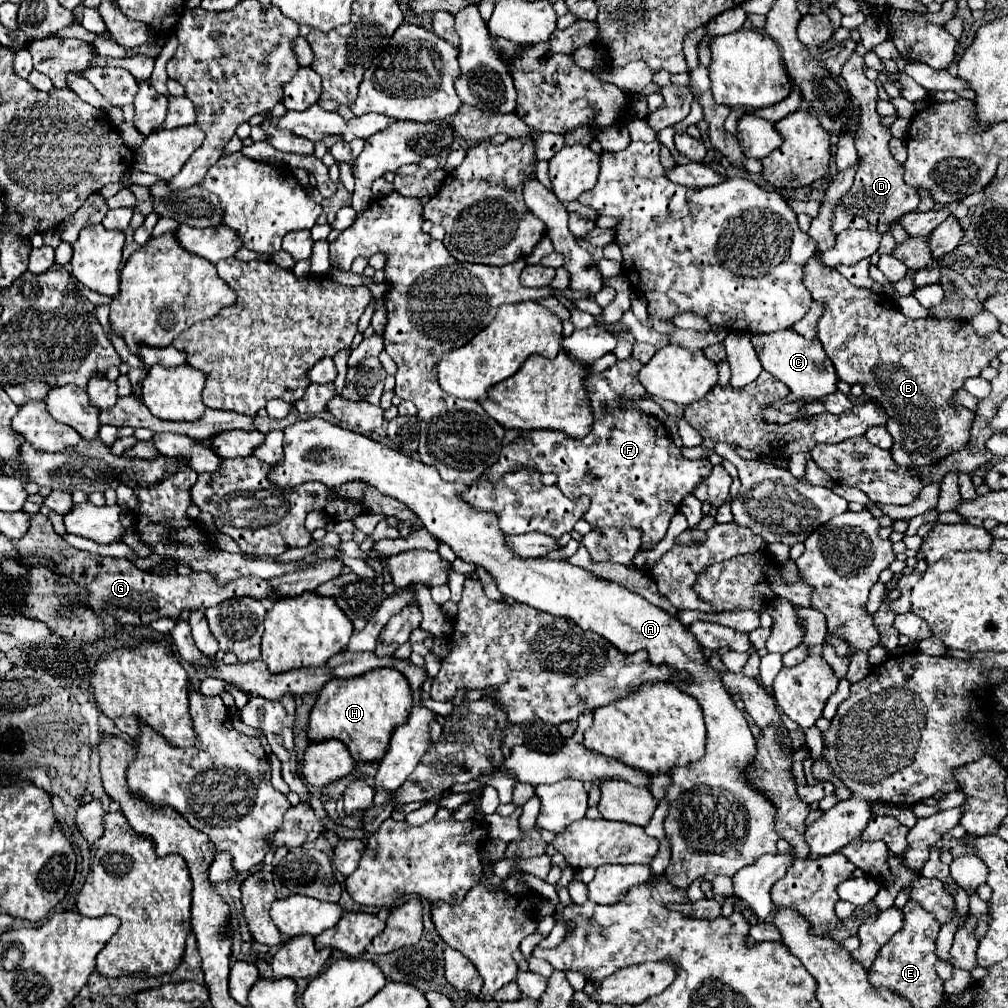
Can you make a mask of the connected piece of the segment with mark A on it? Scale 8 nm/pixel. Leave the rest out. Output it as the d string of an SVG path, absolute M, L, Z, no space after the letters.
M314 416L314 418L302 420L302 422L296 422L296 424L284 428L284 460L270 466L268 480L280 488L298 486L304 482L322 482L326 486L340 486L350 480L364 480L364 482L372 484L378 492L392 496L392 498L400 500L402 504L406 504L414 514L418 514L424 528L430 534L434 534L440 542L448 544L456 552L456 556L460 556L466 562L486 568L496 578L498 590L504 596L510 596L516 602L524 602L536 610L550 612L554 616L566 616L566 618L574 620L582 630L592 630L592 632L604 636L624 654L634 654L638 650L646 650L648 658L654 666L668 666L670 670L688 672L690 674L688 680L682 682L682 680L674 678L674 680L670 680L670 684L678 686L682 692L686 692L688 696L698 700L698 704L704 712L708 740L706 740L706 754L700 760L690 762L686 766L676 766L674 770L670 770L670 786L666 788L666 800L668 800L670 808L668 808L668 816L664 820L664 830L672 842L672 858L670 858L670 866L666 868L666 876L670 878L670 882L674 882L674 886L688 888L692 884L692 880L698 876L704 876L704 874L734 876L744 866L754 864L760 856L778 854L778 848L776 848L778 834L774 830L776 808L770 802L770 798L766 798L764 792L750 786L750 778L748 778L750 764L756 758L756 740L748 728L744 712L736 708L732 694L722 684L720 670L708 666L708 658L702 654L702 646L698 644L694 634L688 630L688 626L680 624L674 616L670 616L662 608L646 602L642 596L638 596L630 590L622 590L622 586L618 586L614 582L594 578L594 574L590 574L584 568L572 566L564 560L546 560L546 558L526 558L524 560L524 558L510 554L508 546L504 544L504 534L498 528L498 518L494 518L494 514L490 514L490 512L470 510L470 506L466 506L466 502L462 502L460 492L466 490L466 486L468 486L466 482L446 482L440 478L440 474L438 474L438 470L434 470L434 466L424 466L420 460L408 458L408 456L400 454L398 450L388 448L386 444L374 442L364 434L334 426L322 418Z

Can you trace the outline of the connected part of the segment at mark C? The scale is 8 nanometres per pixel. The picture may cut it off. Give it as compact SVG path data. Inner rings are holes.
M780 330L774 334L754 334L752 344L758 352L762 368L780 382L784 382L796 398L800 396L820 400L828 394L838 392L838 374L830 358L826 358L818 340L806 340L794 330Z

